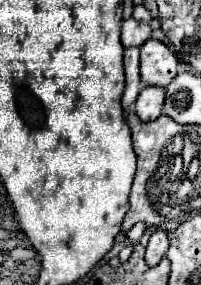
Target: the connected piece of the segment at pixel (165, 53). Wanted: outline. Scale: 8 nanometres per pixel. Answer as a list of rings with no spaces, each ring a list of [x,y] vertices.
[[[150,39],[140,47],[140,77],[148,87],[168,87],[178,75],[178,57],[162,41]]]

